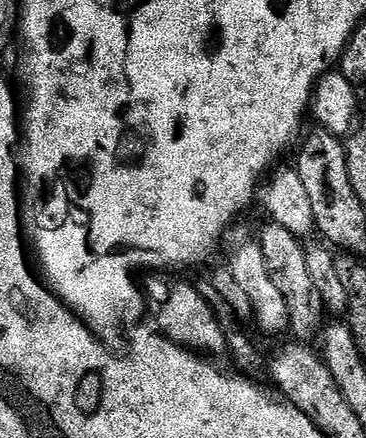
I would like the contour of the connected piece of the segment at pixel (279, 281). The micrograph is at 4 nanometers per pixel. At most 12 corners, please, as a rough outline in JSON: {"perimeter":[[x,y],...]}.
{"perimeter":[[283,225],[258,240],[286,300],[291,336],[313,342],[326,310],[307,248]]}

